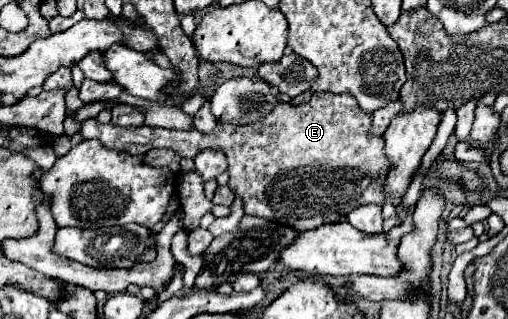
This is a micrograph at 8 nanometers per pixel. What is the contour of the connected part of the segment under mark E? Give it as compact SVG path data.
M348 93L328 95L330 99L322 99L314 95L308 103L290 105L280 103L268 115L260 117L252 125L230 125L218 123L212 133L200 133L196 129L190 131L174 131L174 129L160 129L160 127L118 127L118 125L102 125L96 119L86 119L82 123L80 135L84 139L100 139L106 147L124 149L132 155L144 155L150 149L172 147L180 151L182 157L194 159L202 149L220 149L228 157L228 173L230 173L230 189L242 197L244 213L256 215L264 219L280 219L280 223L288 223L298 227L300 231L316 229L326 223L336 223L342 215L346 217L352 207L378 203L382 205L386 199L384 183L386 175L392 167L388 157L384 155L384 139L370 133L370 115L360 111L356 99Z

